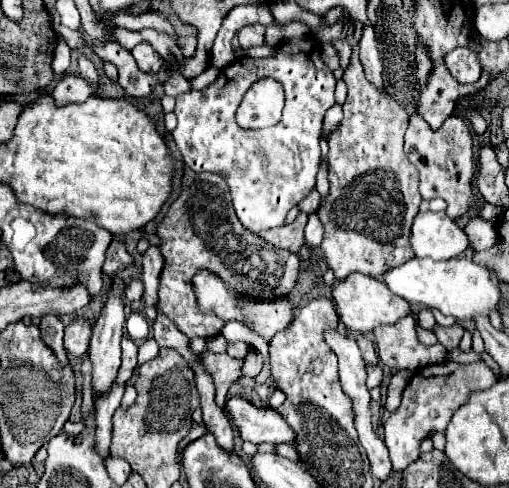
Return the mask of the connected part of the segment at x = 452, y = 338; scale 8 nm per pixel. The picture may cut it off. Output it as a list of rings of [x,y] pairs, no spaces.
[[[435,324],[433,328],[435,336],[439,338],[439,342],[447,348],[447,350],[453,350],[459,346],[459,340],[463,336],[463,326],[461,324],[453,324],[453,326],[441,326],[441,324]]]

